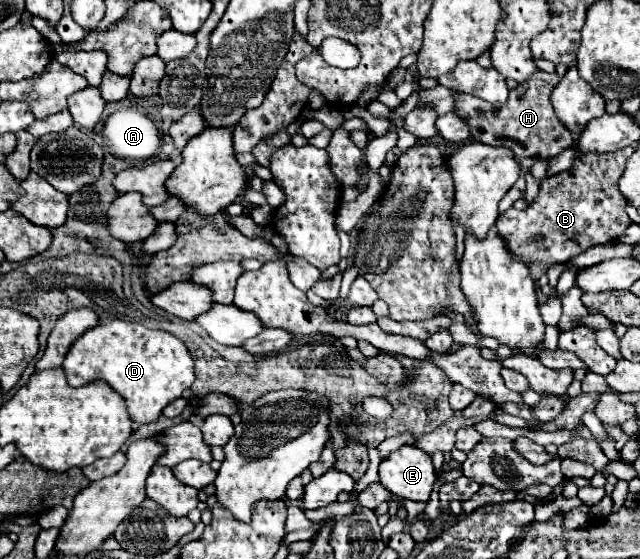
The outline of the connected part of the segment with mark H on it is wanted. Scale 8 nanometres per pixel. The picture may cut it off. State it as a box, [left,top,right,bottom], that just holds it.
[453,71,573,171]

